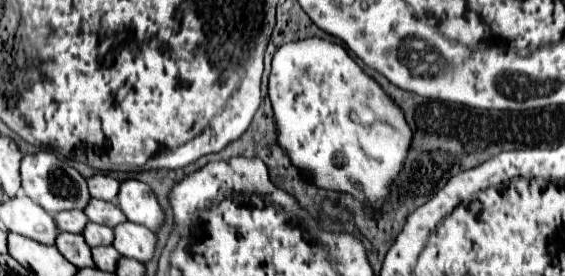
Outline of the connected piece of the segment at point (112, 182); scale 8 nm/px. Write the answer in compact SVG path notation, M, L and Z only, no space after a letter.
M97 173L93 177L87 177L87 187L89 187L91 197L95 197L95 199L115 201L115 193L119 191L119 181L109 175Z

